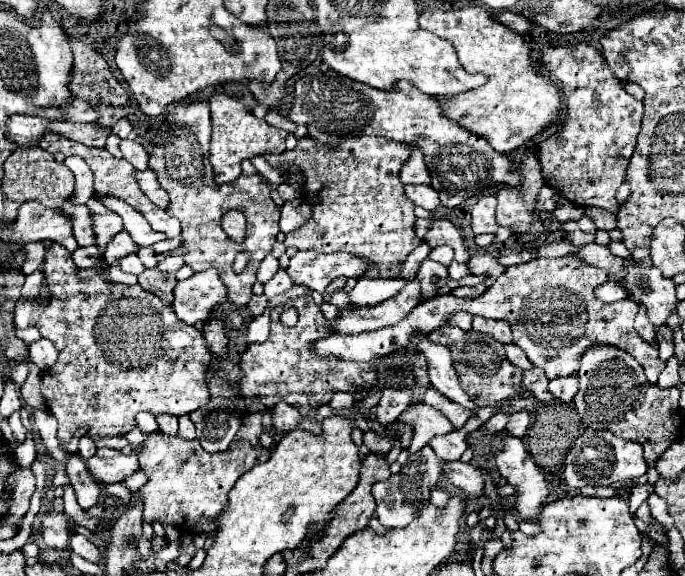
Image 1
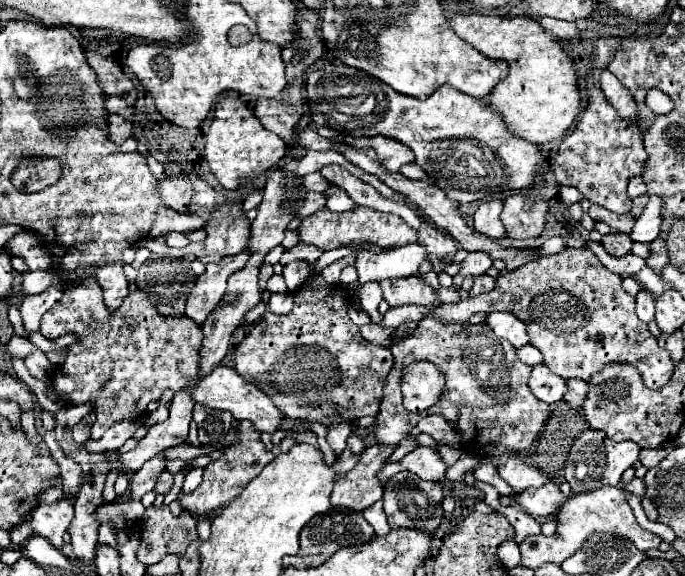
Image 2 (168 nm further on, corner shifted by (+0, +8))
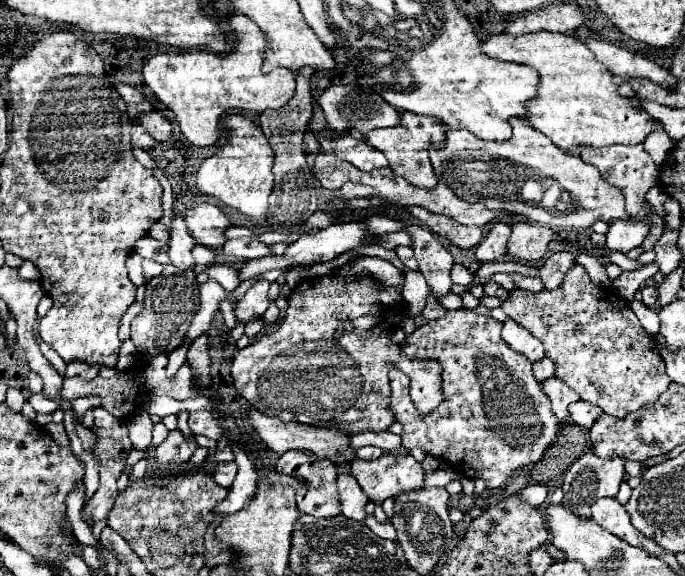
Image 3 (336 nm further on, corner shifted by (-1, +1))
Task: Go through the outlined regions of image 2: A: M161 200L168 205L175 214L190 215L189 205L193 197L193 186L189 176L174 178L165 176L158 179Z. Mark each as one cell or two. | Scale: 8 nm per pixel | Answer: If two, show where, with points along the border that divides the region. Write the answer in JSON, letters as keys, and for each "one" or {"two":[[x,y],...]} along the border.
{"A":"one"}

